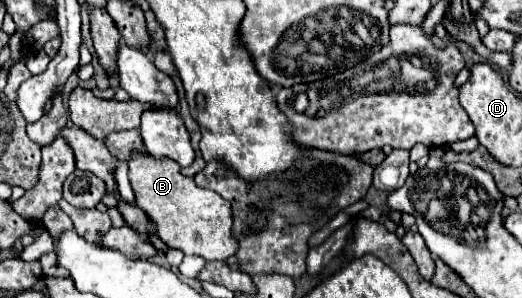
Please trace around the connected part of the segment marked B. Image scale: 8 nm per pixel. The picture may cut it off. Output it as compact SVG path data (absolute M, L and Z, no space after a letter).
M142 151L132 153L126 163L136 205L154 223L154 231L166 247L180 249L186 255L200 255L206 261L224 261L236 253L236 241L230 235L232 211L224 197L198 187L194 179L184 177L180 165L168 157L156 159Z

